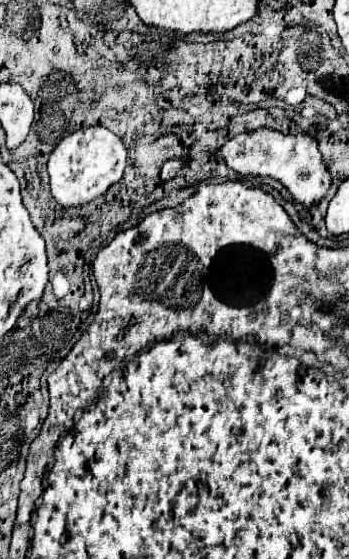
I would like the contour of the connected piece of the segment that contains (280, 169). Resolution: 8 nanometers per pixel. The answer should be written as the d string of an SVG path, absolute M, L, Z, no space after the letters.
M268 129L240 133L232 137L216 153L216 159L224 159L228 167L238 171L240 175L278 179L294 195L294 199L300 201L306 209L310 209L314 203L318 203L326 195L332 181L328 167L322 163L318 143L310 135L282 135Z

